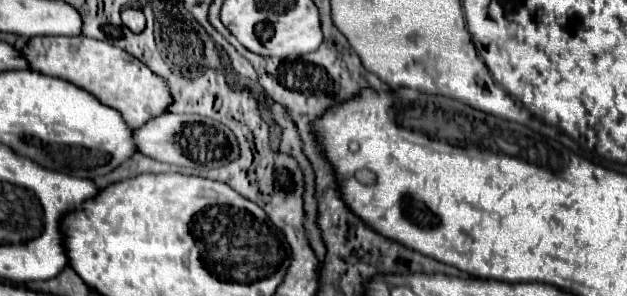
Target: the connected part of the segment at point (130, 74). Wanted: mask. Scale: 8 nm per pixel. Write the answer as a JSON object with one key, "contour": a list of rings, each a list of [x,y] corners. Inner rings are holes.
{"contour":[[[36,36],[30,38],[20,52],[24,52],[30,70],[62,78],[90,92],[104,106],[120,110],[122,120],[130,128],[142,126],[144,122],[164,114],[166,106],[172,102],[164,78],[152,74],[138,58],[132,58],[128,52],[102,40],[86,36]]]}

